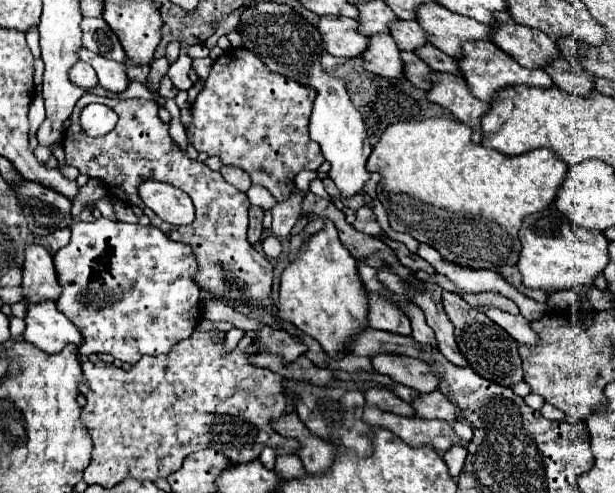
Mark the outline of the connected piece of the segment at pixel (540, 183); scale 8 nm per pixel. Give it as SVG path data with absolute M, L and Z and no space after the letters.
M431 117L431 119L423 119L423 121L403 121L403 123L389 125L383 131L379 143L373 147L373 153L367 161L367 171L381 175L383 187L381 187L381 193L379 193L379 201L383 203L383 207L387 211L391 229L399 231L399 233L409 233L419 243L425 243L425 245L437 249L445 261L455 263L455 265L465 265L465 267L471 267L471 269L499 269L501 265L517 265L517 259L519 259L519 253L521 253L521 243L519 243L517 233L519 233L523 217L549 207L549 203L557 195L557 189L561 185L563 175L567 175L567 169L569 169L567 163L561 161L549 149L533 149L529 153L509 157L509 155L501 155L495 149L487 149L483 145L477 145L477 143L471 141L471 129L467 125L463 125L461 121L455 121L455 119L449 119L449 117Z

